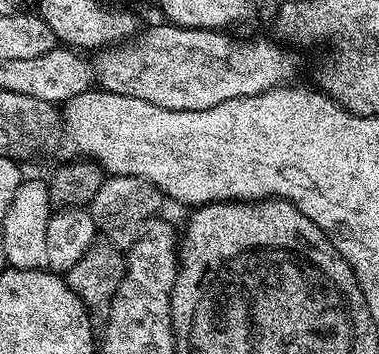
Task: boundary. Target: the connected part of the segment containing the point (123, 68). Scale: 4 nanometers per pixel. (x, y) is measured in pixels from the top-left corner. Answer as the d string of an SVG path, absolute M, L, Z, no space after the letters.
M164 24L165 26L153 26L150 30L142 29L140 33L129 39L128 42L122 42L115 46L106 46L92 59L93 77L96 85L100 89L118 94L119 96L131 96L131 100L147 100L147 104L155 104L155 108L167 108L168 110L206 110L215 108L215 104L223 104L223 100L235 100L243 96L255 96L268 90L274 90L275 87L288 83L297 74L297 58L289 50L284 50L280 46L282 43L268 42L265 38L232 38L232 33L225 30L200 30L199 28L187 28L186 26L175 26Z

